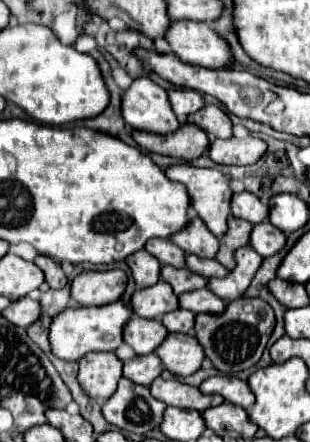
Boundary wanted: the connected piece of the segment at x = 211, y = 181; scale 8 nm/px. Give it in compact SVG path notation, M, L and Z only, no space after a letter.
M177 163L165 169L167 179L171 181L179 181L187 187L187 193L191 195L191 207L195 209L195 213L203 219L203 223L207 225L207 229L213 235L223 235L223 231L227 231L227 219L229 219L229 201L233 191L229 189L229 177L223 175L217 169L203 169L203 167L193 167L189 163Z

